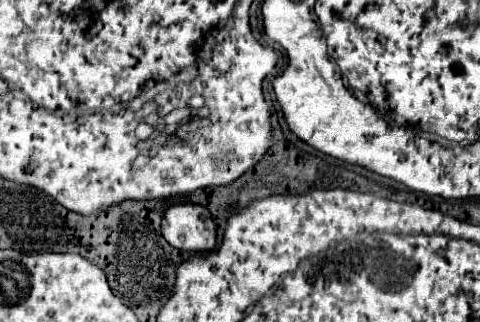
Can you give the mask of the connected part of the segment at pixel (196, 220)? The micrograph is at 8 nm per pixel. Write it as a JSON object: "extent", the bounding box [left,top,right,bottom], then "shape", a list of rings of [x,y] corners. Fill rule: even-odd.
{"extent":[162,203,216,253],"shape":[[[182,203],[166,209],[162,235],[174,249],[186,253],[206,253],[216,247],[216,223],[202,205]]]}

